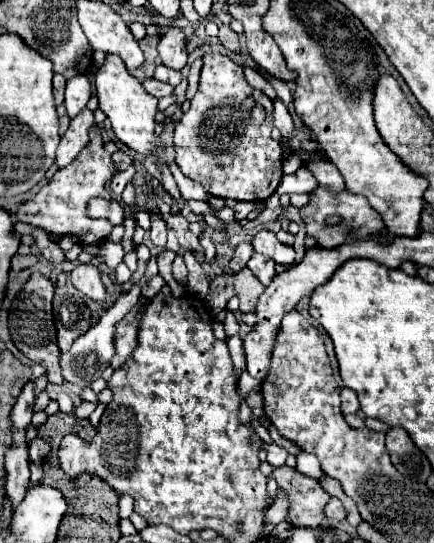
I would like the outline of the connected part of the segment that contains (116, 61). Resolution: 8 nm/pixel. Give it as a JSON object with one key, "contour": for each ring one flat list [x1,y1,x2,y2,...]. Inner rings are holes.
{"contour":[[116,54,106,56,106,62,98,70,94,84,96,84,100,108,110,118,116,138,138,154,162,154,164,146,158,144,160,136,154,132,154,128,156,128,154,114,158,112,158,98,154,98,152,94,146,94,140,80,134,78,126,70,126,64,122,64,120,56,116,56]]}

